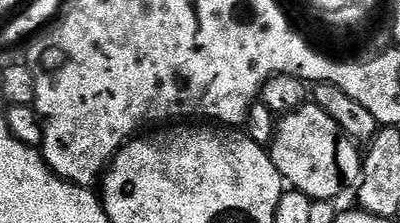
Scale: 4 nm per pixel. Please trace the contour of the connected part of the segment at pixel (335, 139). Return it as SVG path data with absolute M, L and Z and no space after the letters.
M307 103L296 111L285 114L279 121L282 122L274 133L274 142L268 145L268 152L276 171L280 171L283 182L290 189L299 189L301 193L308 195L311 201L316 202L334 201L345 189L353 190L357 186L362 175L363 154L354 138L338 126L332 115L325 113L319 105Z

